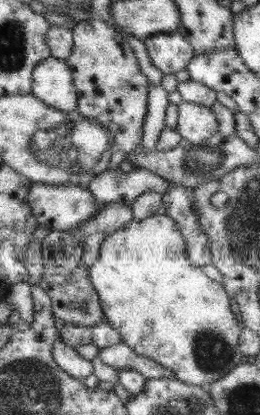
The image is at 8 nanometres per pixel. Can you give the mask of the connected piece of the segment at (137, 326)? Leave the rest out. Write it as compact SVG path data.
M166 212L163 214L156 214L139 221L137 218L133 219L125 228L118 231L113 231L108 234L99 248L100 255L95 263L90 266L90 279L93 286L97 289L97 294L100 296L101 308L108 323L118 330L127 343L137 354L151 358L160 362L163 366L170 368L179 380L185 381L190 385L205 386L209 383L223 378L235 368L241 360L243 360L243 353L240 349L240 336L244 326L236 311L233 299L226 291L224 285L215 280L211 280L200 266L193 263L188 255L188 248L185 237L177 228L176 222L173 217L169 216Z

